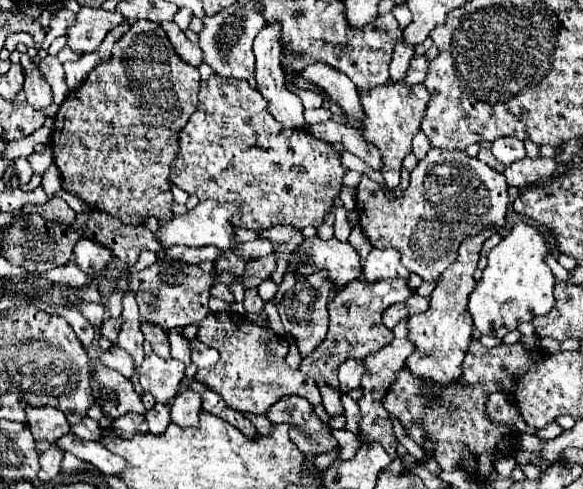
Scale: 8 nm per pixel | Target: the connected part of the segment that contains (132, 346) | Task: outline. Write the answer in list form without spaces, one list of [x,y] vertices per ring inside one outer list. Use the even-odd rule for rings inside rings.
[[[122,275],[122,277],[116,279],[116,287],[122,289],[122,291],[126,291],[126,297],[124,297],[124,301],[122,301],[122,305],[124,305],[124,311],[122,311],[124,325],[122,325],[122,331],[118,333],[116,347],[124,349],[124,351],[132,357],[132,361],[134,361],[134,365],[136,365],[136,373],[132,375],[130,381],[132,381],[132,385],[134,385],[134,391],[136,391],[138,395],[142,395],[144,391],[142,391],[142,387],[140,387],[140,383],[138,383],[138,369],[140,369],[140,365],[142,365],[142,361],[144,361],[144,347],[142,347],[144,335],[140,333],[138,305],[136,305],[136,297],[132,297],[132,295],[128,293],[126,275]]]

